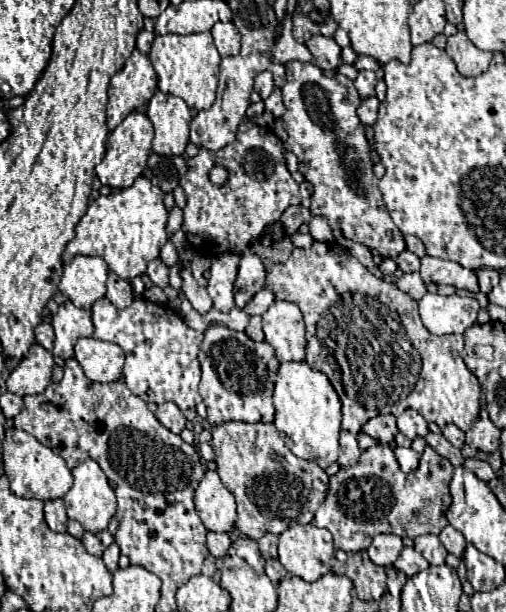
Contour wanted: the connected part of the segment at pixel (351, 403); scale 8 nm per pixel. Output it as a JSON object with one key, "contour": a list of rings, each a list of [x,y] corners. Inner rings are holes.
{"contour":[[[313,242],[313,246],[307,250],[295,248],[285,264],[275,264],[267,272],[265,286],[273,290],[275,298],[285,298],[301,308],[307,326],[305,362],[313,366],[313,370],[323,372],[337,390],[343,404],[343,422],[341,422],[343,430],[357,434],[369,418],[377,414],[399,416],[407,408],[417,410],[419,414],[423,414],[427,422],[435,422],[439,428],[443,428],[445,424],[455,424],[463,432],[467,432],[471,424],[477,420],[481,410],[481,385],[463,362],[463,336],[461,334],[433,336],[423,326],[417,312],[417,302],[409,294],[399,290],[397,284],[393,282],[375,278],[357,258],[353,258],[337,242]],[[341,340],[345,348],[345,358],[349,362],[347,372],[351,372],[351,378],[347,372],[341,370],[339,364],[331,364],[337,362],[333,342]]]}

